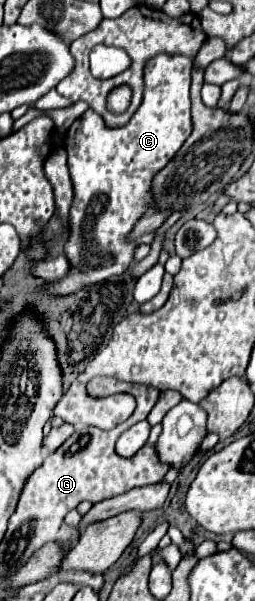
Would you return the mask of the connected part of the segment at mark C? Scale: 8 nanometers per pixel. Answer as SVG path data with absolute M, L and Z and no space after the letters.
M158 55L158 59L148 61L144 71L144 101L128 125L108 129L100 115L88 109L66 131L64 143L74 183L74 205L70 211L72 229L66 241L66 255L72 263L72 271L58 283L52 283L52 293L66 295L88 283L100 283L112 275L122 275L132 263L134 247L152 241L152 233L136 239L136 243L128 243L126 237L136 219L140 219L152 203L152 175L176 155L184 139L192 133L190 73L190 57Z

